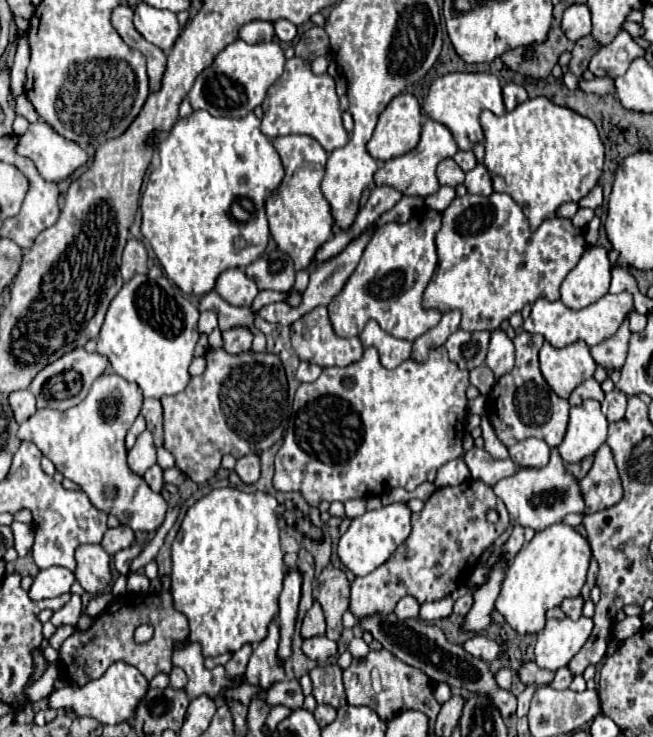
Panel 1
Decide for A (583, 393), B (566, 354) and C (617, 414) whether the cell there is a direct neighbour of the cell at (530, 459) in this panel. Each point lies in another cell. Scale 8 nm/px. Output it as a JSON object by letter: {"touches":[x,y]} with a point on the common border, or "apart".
{"A":"apart","B":"apart","C":"apart"}

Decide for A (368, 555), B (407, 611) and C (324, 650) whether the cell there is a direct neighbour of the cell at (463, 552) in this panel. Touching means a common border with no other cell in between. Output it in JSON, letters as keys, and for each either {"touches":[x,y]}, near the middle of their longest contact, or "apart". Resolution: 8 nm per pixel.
{"A":{"touches":[376,567]},"B":{"touches":[405,596]},"C":"apart"}

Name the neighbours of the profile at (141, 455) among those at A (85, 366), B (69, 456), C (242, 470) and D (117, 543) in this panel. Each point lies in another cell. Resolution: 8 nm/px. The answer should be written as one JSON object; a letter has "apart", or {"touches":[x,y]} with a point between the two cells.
{"A":"apart","B":{"touches":[130,467]},"C":"apart","D":"apart"}

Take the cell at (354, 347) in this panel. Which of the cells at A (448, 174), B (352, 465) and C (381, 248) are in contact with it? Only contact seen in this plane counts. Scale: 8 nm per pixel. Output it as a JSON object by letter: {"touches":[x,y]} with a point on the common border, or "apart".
{"A":"apart","B":{"touches":[347,364]},"C":{"touches":[334,329]}}

